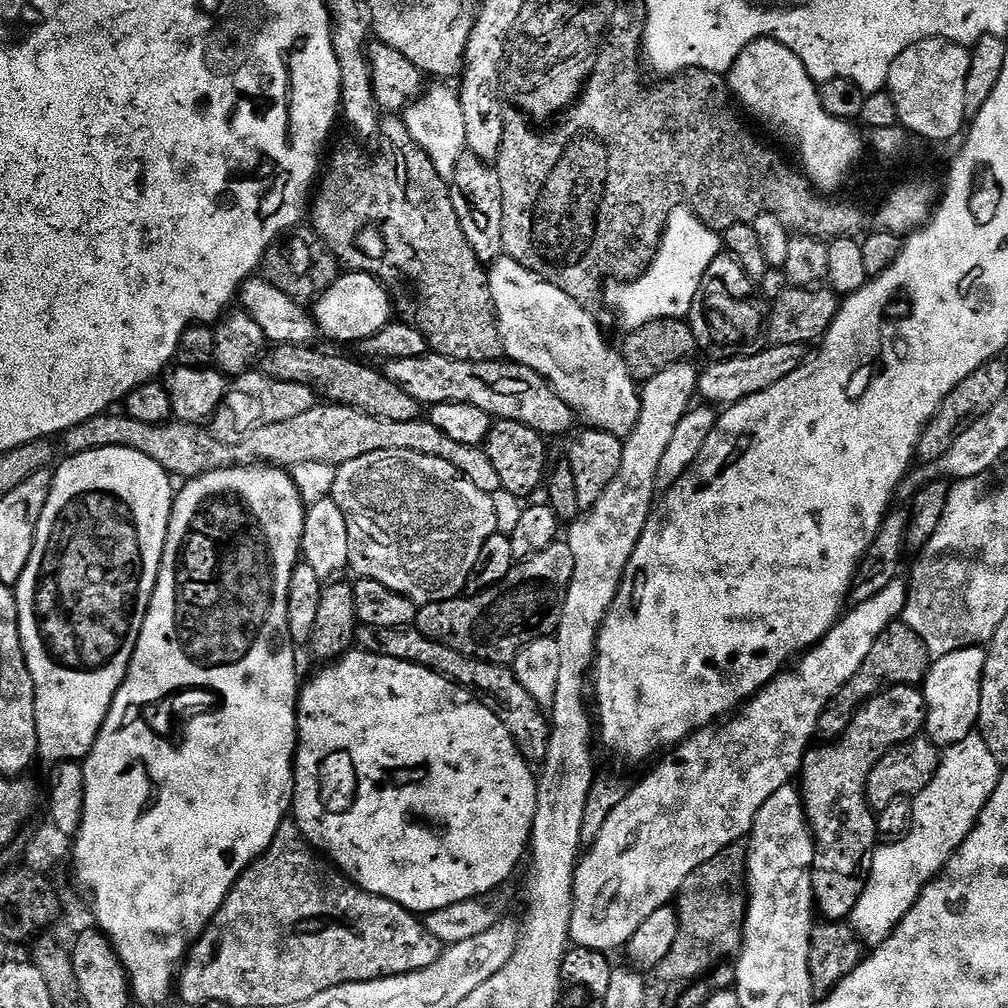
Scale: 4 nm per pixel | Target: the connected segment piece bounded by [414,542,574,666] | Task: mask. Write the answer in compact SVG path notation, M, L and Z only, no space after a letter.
M555 542L548 548L534 553L519 561L498 582L480 592L458 595L452 600L440 600L437 604L419 605L414 627L426 638L439 644L450 646L450 650L458 650L458 654L471 656L473 660L488 660L491 664L511 665L527 644L543 636L552 636L560 626L562 606L566 602L566 594L570 582L574 578L574 550L570 550L567 542Z

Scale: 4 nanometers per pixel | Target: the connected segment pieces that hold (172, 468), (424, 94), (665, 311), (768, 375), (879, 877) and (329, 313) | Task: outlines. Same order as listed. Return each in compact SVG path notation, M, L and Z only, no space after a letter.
M318 402L306 410L306 414L298 414L287 422L262 426L234 444L222 442L207 427L198 424L186 424L177 419L163 424L138 422L138 418L120 410L109 410L94 418L86 418L86 422L78 422L78 426L62 433L63 440L68 456L103 448L138 450L138 454L154 458L154 462L158 462L158 466L162 466L173 478L201 476L239 464L267 464L285 470L297 468L299 464L339 466L354 458L362 458L362 454L374 454L374 450L414 450L414 454L430 454L430 458L442 458L442 462L450 462L450 466L474 482L478 490L493 494L501 491L498 470L481 445L454 442L450 434L442 434L442 430L438 430L438 426L434 426L428 418L390 422L390 418L371 416L351 404Z
M429 83L404 109L402 119L406 130L410 130L410 138L414 138L414 142L418 142L422 150L426 150L430 162L434 162L434 170L438 170L438 174L442 174L445 178L452 178L455 167L458 166L458 160L465 154L468 143L459 91L448 84L451 83Z
M683 206L675 208L664 228L660 248L652 263L635 278L609 283L603 289L602 300L614 311L620 312L620 324L624 330L641 328L655 320L687 317L692 304L694 308L697 303L700 283L710 262L714 262L714 258L721 252L722 236L719 231L703 224L690 209Z
M769 343L767 347L747 354L728 354L725 360L716 360L705 368L701 367L699 399L712 406L737 404L762 390L770 390L774 382L782 382L786 374L794 374L794 370L798 370L798 366L805 362L806 348L803 344Z
M978 734L962 738L962 742L943 749L933 780L912 800L914 810L912 829L898 842L881 843L874 854L866 890L862 890L862 898L858 898L858 906L854 906L850 917L852 928L865 945L875 946L886 942L886 938L890 938L890 934L898 926L898 922L902 922L902 918L906 918L906 914L910 914L910 910L914 906L914 902L918 902L922 890L940 875L940 871L948 865L949 858L960 849L962 842L978 822L986 802L990 802L990 794L994 794L994 790L998 786L1001 771L1002 765L990 752L990 746L986 746L986 742Z
M348 270L337 276L329 288L321 291L314 304L314 319L319 335L329 336L340 344L348 344L351 340L369 340L378 334L378 330L382 330L382 326L389 324L393 316L394 300L389 289L365 272Z

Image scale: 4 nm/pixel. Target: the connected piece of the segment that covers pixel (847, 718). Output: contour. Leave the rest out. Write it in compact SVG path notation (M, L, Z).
M906 623L891 624L883 634L874 642L870 654L866 654L866 662L862 662L862 670L834 694L834 698L820 715L819 735L825 741L831 742L839 738L845 730L852 725L852 715L864 705L872 696L883 692L886 686L893 684L923 685L924 677L928 675L930 657L922 638L918 636Z

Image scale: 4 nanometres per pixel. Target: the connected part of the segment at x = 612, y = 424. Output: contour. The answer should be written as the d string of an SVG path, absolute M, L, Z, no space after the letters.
M506 254L493 261L488 270L488 284L497 312L499 338L505 357L513 363L534 370L577 413L584 415L585 425L600 428L621 438L627 438L640 417L641 389L633 380L623 355L607 344L602 330L585 305L570 298L560 287L542 280L532 271L526 270L518 261Z

